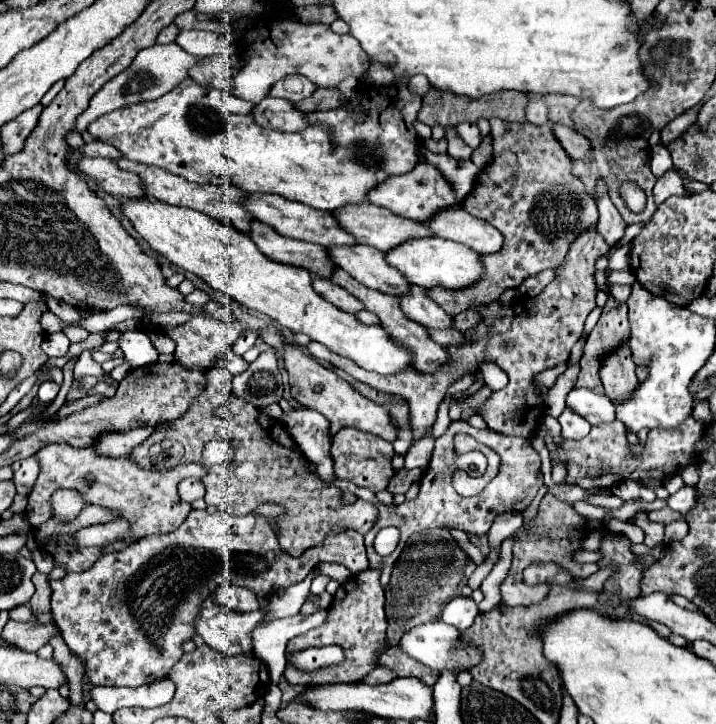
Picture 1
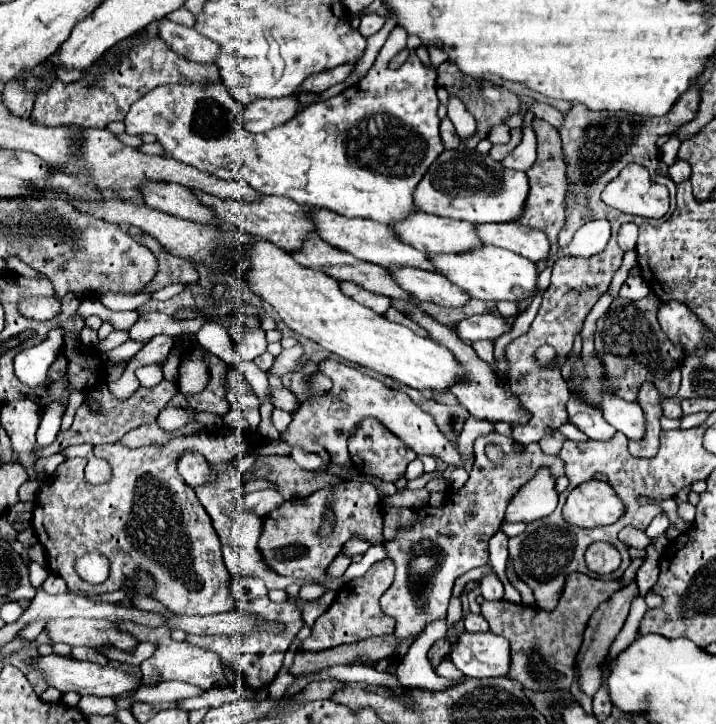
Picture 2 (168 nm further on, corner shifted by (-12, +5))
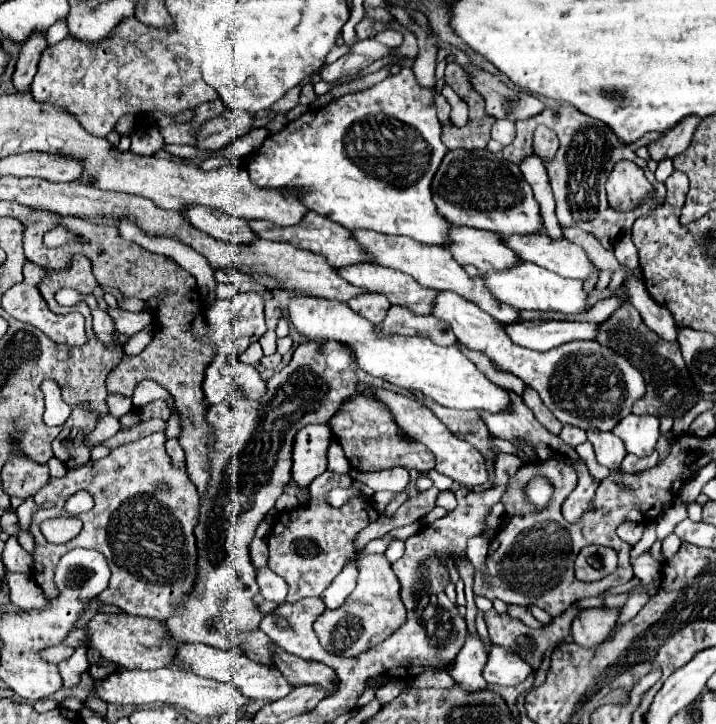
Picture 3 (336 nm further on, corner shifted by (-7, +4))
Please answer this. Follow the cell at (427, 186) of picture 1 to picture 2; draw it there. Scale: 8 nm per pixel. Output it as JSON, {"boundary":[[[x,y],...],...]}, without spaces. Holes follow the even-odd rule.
{"boundary":[[[462,147],[444,151],[430,165],[414,191],[416,209],[448,219],[460,219],[474,225],[480,223],[510,223],[520,217],[524,199],[528,195],[528,177],[522,171],[502,167],[488,155],[478,155]]]}

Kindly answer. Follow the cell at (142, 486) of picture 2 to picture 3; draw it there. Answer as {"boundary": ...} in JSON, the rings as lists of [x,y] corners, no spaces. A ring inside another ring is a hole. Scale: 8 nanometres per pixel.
{"boundary":[[[159,432],[123,444],[111,450],[111,454],[103,460],[91,460],[81,468],[67,470],[63,478],[53,478],[51,484],[35,496],[35,504],[39,508],[31,516],[31,534],[35,538],[33,580],[47,598],[55,596],[55,584],[51,584],[55,564],[73,548],[95,548],[107,558],[111,584],[99,598],[127,614],[165,620],[175,610],[175,604],[191,592],[191,584],[195,582],[197,546],[193,530],[199,512],[199,492],[189,480],[187,468],[171,462],[171,456],[165,450],[165,440],[165,434]],[[159,482],[169,484],[173,492],[159,492],[155,488]],[[79,490],[89,492],[95,502],[93,510],[79,514],[83,530],[67,544],[45,542],[39,524],[47,518],[65,514],[65,500]],[[47,502],[53,502],[55,506],[45,510]]]}

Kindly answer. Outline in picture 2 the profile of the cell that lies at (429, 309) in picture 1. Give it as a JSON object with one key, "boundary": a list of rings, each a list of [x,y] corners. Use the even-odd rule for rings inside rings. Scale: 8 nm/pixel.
{"boundary":[[[472,315],[456,325],[456,333],[460,335],[460,339],[468,339],[468,341],[496,339],[506,331],[510,331],[510,327],[506,325],[504,317],[496,317],[496,315]]]}

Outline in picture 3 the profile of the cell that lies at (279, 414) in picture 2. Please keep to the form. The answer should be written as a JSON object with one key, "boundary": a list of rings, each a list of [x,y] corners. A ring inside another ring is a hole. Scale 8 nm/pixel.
{"boundary":[[[307,426],[299,432],[293,452],[293,480],[299,488],[307,488],[319,474],[327,470],[327,448],[331,432],[327,426]]]}

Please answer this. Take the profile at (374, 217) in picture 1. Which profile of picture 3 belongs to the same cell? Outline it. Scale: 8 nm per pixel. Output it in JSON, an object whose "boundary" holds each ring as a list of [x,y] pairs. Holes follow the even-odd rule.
{"boundary":[[[455,226],[451,228],[451,240],[449,252],[453,252],[455,260],[461,266],[473,264],[481,274],[489,270],[501,272],[521,262],[521,258],[505,244],[503,236],[495,232]]]}

